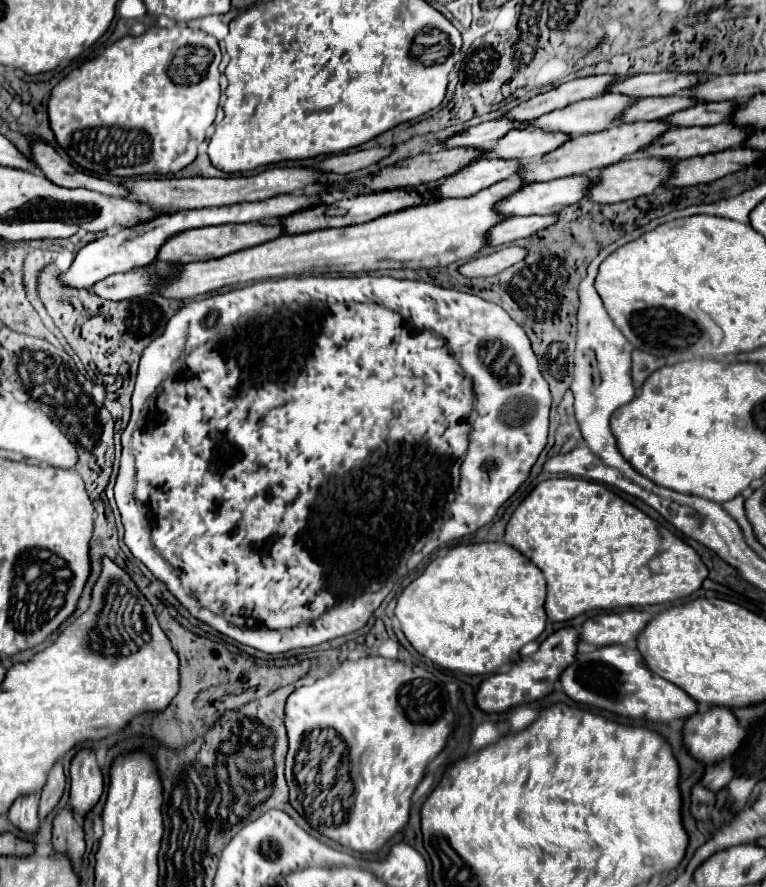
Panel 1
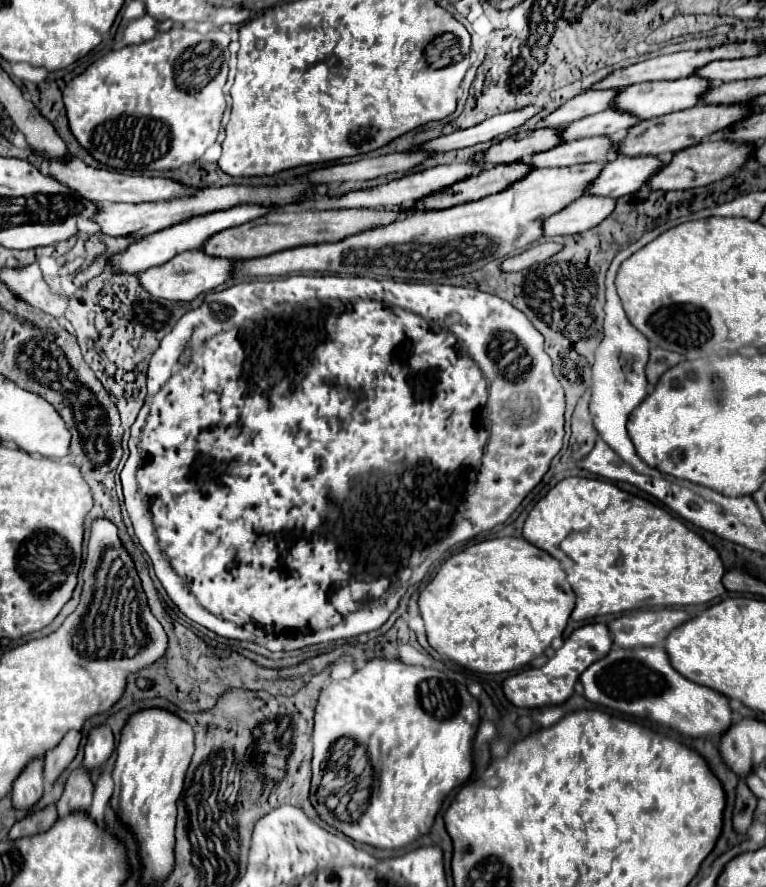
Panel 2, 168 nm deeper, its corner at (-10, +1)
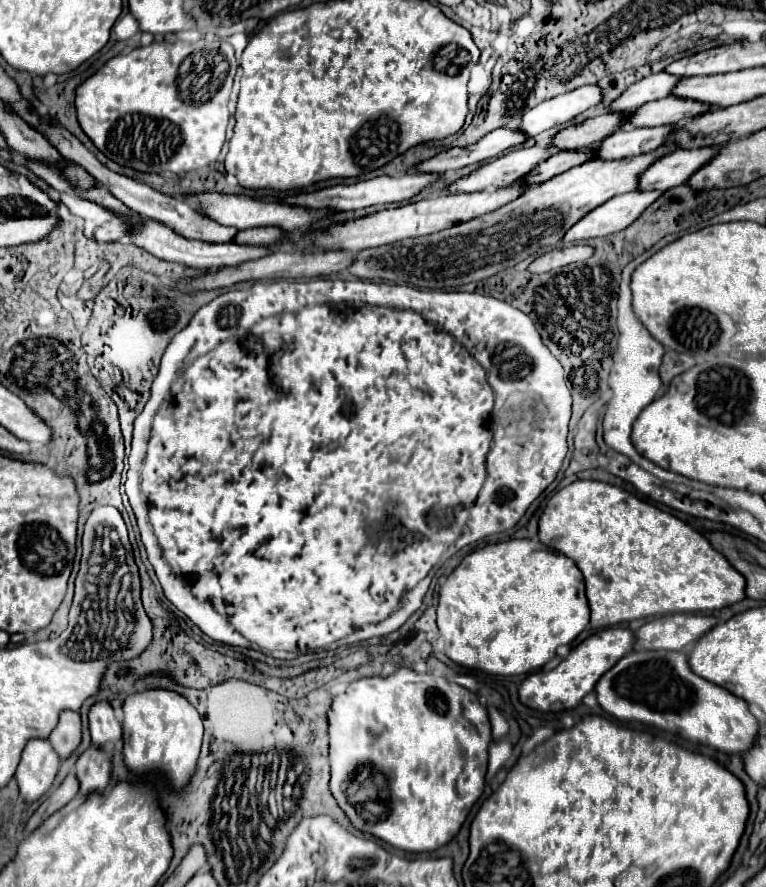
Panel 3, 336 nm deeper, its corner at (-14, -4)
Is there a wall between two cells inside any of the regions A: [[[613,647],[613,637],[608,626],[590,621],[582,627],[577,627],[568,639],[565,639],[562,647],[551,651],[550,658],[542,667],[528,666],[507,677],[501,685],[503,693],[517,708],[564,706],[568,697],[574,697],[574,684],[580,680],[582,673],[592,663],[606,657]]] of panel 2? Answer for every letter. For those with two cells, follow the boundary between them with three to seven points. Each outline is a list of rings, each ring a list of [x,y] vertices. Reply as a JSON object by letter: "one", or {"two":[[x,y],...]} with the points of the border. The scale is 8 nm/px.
{"A":"one"}

